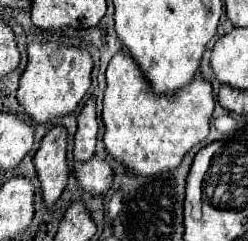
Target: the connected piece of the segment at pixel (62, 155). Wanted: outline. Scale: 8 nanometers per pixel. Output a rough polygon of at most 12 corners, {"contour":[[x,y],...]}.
{"contour":[[57,125],[41,141],[35,167],[51,207],[69,179],[67,129]]}

